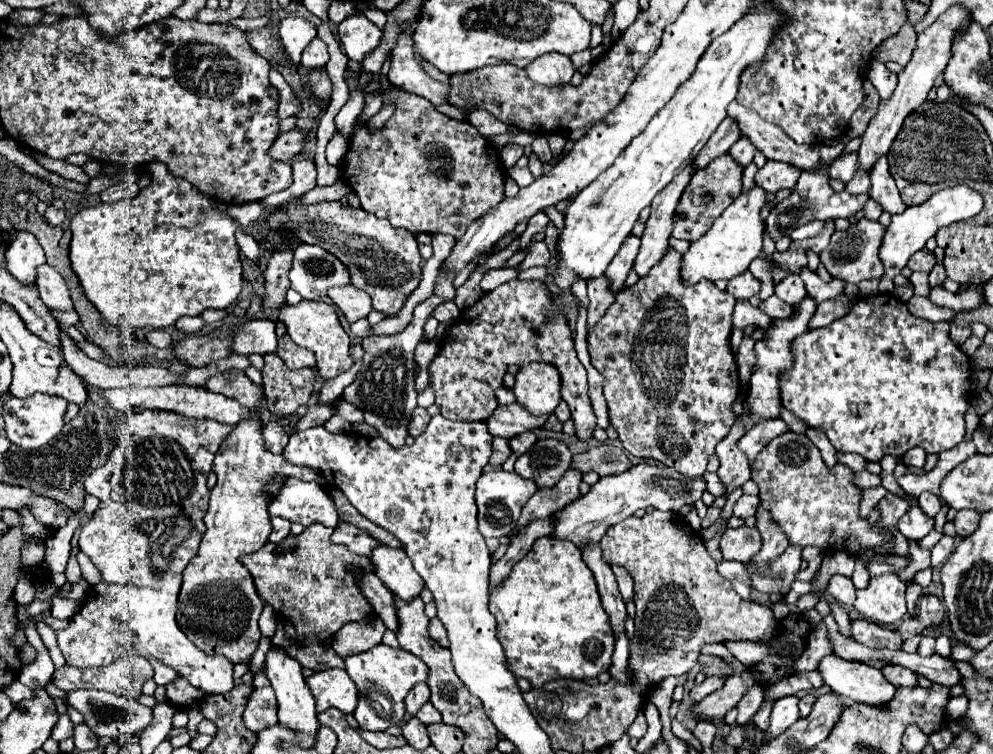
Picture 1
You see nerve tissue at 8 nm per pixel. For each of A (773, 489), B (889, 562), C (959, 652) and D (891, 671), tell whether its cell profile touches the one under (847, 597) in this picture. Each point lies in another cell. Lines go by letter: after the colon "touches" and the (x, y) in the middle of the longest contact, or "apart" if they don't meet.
A: touches (853, 583)
B: apart
C: apart
D: apart

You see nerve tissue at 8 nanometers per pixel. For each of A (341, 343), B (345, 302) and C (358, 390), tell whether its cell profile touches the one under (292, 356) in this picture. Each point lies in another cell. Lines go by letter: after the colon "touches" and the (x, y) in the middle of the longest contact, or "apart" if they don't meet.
A: touches (304, 347)
B: apart
C: apart

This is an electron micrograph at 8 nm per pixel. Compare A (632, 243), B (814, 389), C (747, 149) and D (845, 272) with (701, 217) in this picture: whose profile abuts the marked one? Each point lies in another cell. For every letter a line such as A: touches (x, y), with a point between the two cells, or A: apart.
A: apart
B: apart
C: touches (735, 160)
D: apart

